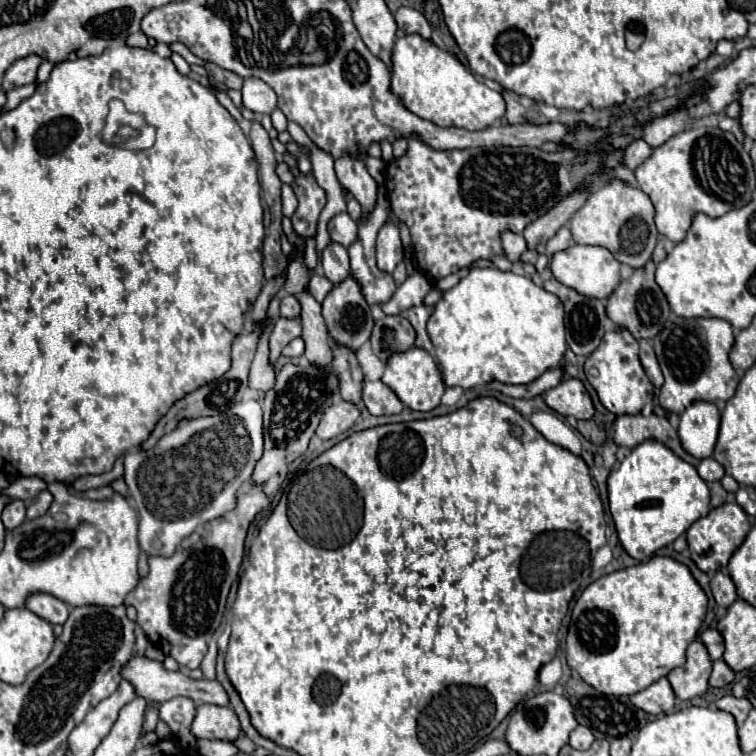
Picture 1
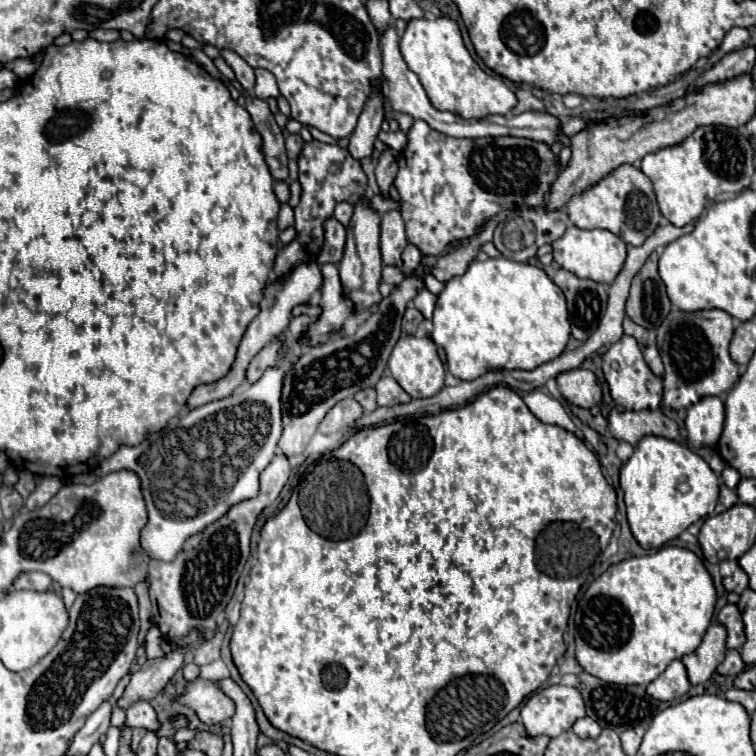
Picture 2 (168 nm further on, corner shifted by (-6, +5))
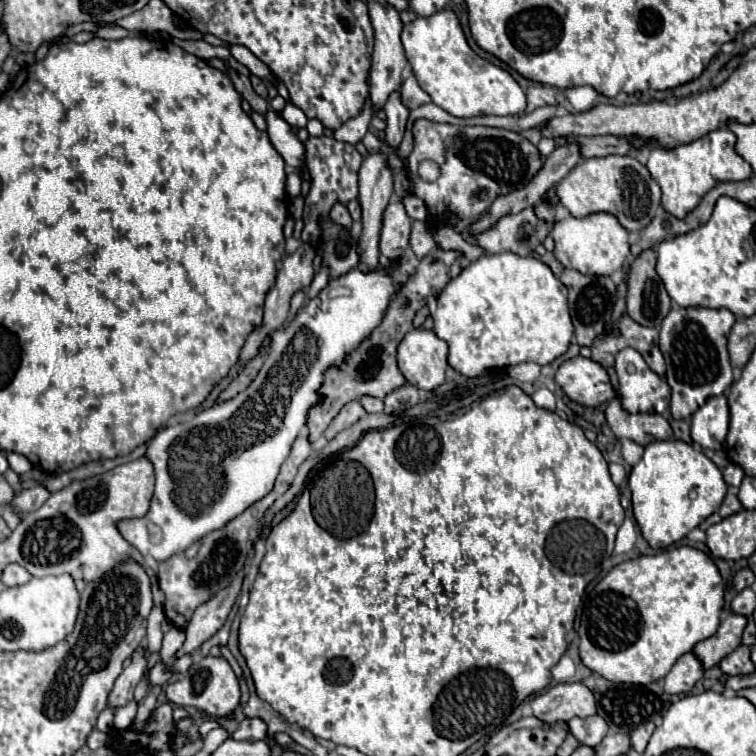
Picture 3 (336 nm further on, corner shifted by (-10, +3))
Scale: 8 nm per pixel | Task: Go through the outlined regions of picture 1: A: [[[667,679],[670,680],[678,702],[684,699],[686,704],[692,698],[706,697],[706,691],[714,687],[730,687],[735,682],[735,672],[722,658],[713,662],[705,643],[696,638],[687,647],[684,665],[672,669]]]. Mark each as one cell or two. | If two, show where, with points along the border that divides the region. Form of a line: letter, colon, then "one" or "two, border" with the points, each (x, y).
A: two, border (713, 662), (712, 670), (708, 677), (708, 687), (710, 689)

